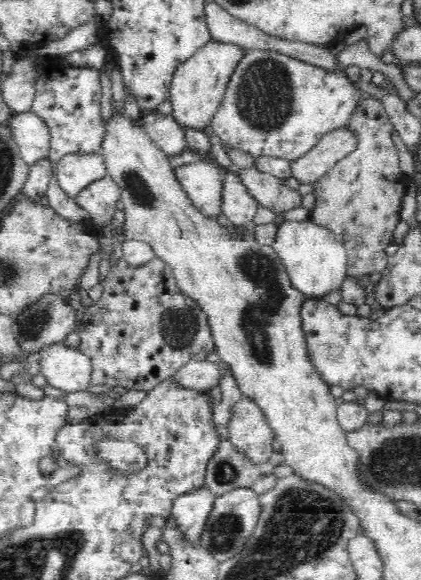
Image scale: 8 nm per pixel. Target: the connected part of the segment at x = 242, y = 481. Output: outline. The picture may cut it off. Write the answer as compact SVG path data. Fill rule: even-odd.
M228 439L220 443L220 449L209 461L204 487L217 497L233 489L252 489L260 475L259 465L241 456Z

